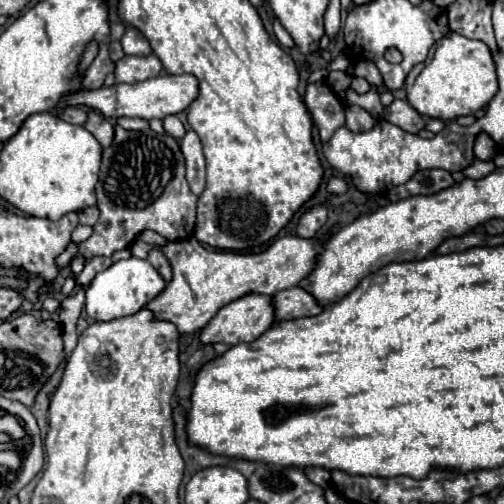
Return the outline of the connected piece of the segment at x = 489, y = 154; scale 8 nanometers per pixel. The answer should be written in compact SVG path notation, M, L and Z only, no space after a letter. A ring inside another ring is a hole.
M480 133L480 135L476 137L476 145L474 145L474 155L476 155L476 159L480 159L480 161L492 161L494 153L496 153L494 141L492 141L486 133Z

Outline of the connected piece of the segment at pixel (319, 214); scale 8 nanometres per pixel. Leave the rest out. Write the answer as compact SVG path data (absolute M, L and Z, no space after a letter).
M314 207L312 211L304 213L298 223L298 237L314 239L314 235L322 229L326 223L326 207Z

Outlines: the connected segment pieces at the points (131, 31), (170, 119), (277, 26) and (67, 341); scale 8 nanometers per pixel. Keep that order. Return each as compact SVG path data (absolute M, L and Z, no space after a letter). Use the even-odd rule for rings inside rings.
M134 27L126 29L120 43L122 43L122 49L124 49L126 55L150 55L152 53L150 43L146 41L146 37Z
M168 115L168 117L164 117L162 123L164 123L164 129L166 129L168 135L172 135L172 137L176 137L176 139L182 139L182 137L184 137L186 129L184 129L184 125L178 121L176 115Z
M276 19L274 21L274 35L276 35L276 39L284 45L284 47L294 47L294 41L292 41L292 37L286 33L286 29L282 27L282 23Z
M78 291L76 295L68 297L62 301L60 307L60 327L62 327L62 335L64 335L64 353L66 357L72 353L72 349L76 347L78 341L78 331L76 331L76 321L80 317L84 309L84 293Z

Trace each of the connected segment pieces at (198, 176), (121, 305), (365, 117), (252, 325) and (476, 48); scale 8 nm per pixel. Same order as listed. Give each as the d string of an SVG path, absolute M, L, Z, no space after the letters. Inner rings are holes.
M188 131L180 143L180 149L186 159L186 181L190 185L190 191L194 195L200 195L204 191L204 153L198 135L194 131Z
M138 257L122 259L122 261L116 261L106 271L98 273L94 281L90 283L90 287L86 289L86 313L94 321L112 321L112 319L134 315L150 299L160 295L164 287L166 287L166 281L148 261L138 259Z
M346 105L346 127L350 131L370 131L376 125L376 119L358 105Z
M246 295L242 299L236 299L228 305L224 305L214 319L200 331L200 343L202 345L214 345L224 343L228 347L234 347L236 343L252 343L252 339L258 339L268 327L274 323L274 309L270 305L270 297L266 295Z
M458 33L440 39L434 45L422 71L418 73L414 85L406 85L408 103L420 115L442 121L452 121L462 115L476 113L478 109L490 103L496 91L498 91L498 81L490 49L482 41L474 41Z

